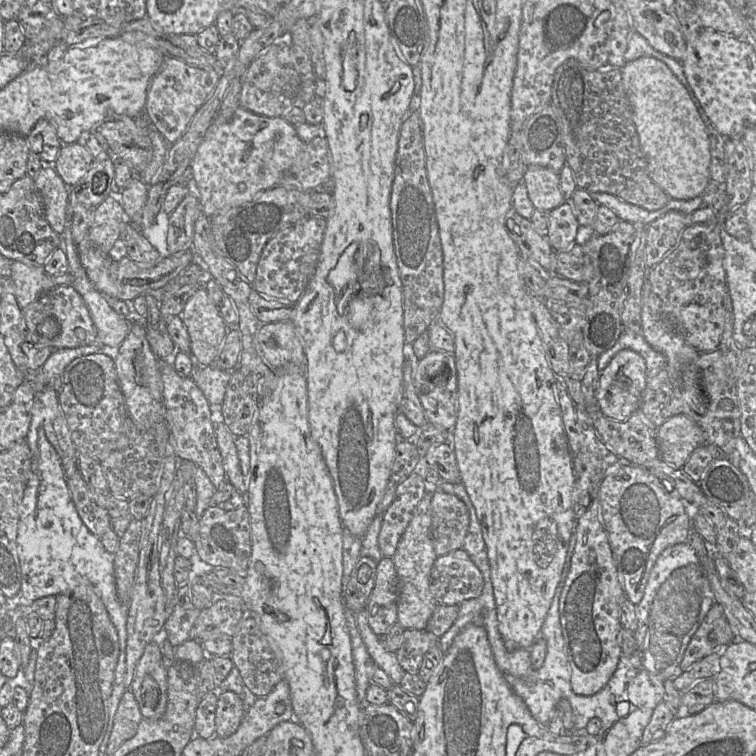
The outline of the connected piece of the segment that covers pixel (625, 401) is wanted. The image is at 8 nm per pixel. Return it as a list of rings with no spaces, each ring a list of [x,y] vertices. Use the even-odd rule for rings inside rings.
[[[630,349],[620,350],[599,375],[596,398],[600,410],[613,420],[627,420],[638,410],[646,383],[646,363],[643,357]]]

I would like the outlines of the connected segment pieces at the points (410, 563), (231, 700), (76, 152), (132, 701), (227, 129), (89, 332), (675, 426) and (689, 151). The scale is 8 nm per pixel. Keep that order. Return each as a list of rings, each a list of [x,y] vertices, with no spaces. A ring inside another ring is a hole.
[[[426,492],[414,509],[412,519],[404,531],[398,543],[397,550],[392,557],[399,579],[397,621],[404,629],[426,630],[428,620],[438,605],[430,591],[430,573],[438,557],[430,537],[432,495],[433,492]]]
[[[219,691],[215,714],[215,735],[229,737],[236,732],[246,707],[243,699],[232,691]]]
[[[82,142],[63,144],[55,160],[55,170],[68,187],[74,187],[86,175],[93,160]]]
[[[127,689],[114,717],[105,755],[112,755],[122,743],[132,738],[143,718],[134,694]]]
[[[238,106],[231,121],[209,126],[190,165],[193,190],[199,198],[201,211],[208,217],[217,212],[253,200],[258,193],[278,185],[283,173],[293,164],[305,143],[299,138],[295,126],[283,117],[267,117]]]
[[[56,286],[42,293],[37,299],[23,308],[25,319],[25,339],[32,345],[50,346],[54,350],[60,348],[76,348],[97,342],[97,329],[90,316],[89,309],[81,295],[70,286]],[[47,317],[54,317],[59,325],[60,332],[53,338],[44,337],[38,326]]]
[[[685,414],[670,417],[657,429],[657,444],[660,459],[679,469],[682,469],[692,452],[702,445],[707,445],[713,454],[723,456],[715,445],[708,444],[706,435],[700,426]]]
[[[648,56],[626,62],[621,78],[652,181],[672,199],[702,196],[710,182],[710,141],[685,86],[664,62]]]

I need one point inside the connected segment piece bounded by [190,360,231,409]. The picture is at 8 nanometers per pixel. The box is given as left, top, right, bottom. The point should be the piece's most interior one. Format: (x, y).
(212, 381)

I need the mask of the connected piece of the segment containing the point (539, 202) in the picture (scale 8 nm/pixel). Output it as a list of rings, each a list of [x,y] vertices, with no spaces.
[[[527,166],[523,182],[527,187],[528,197],[537,210],[551,211],[565,201],[559,173],[548,168]]]

